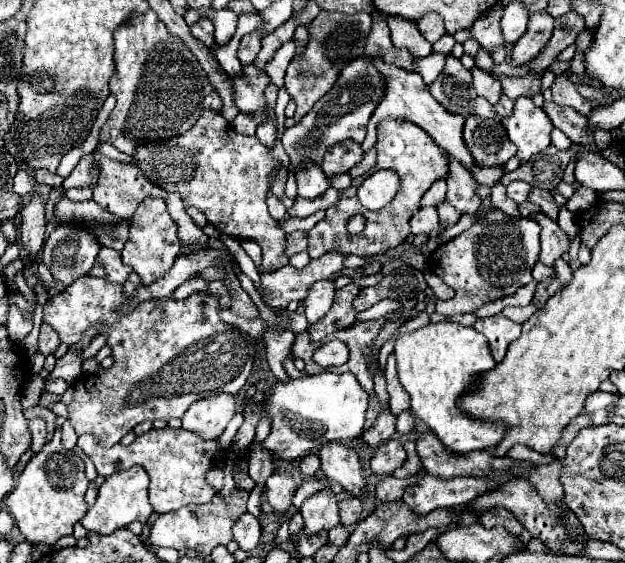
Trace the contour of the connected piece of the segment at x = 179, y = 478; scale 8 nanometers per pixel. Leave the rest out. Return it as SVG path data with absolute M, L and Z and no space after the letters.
M150 429L148 433L134 439L132 445L114 445L114 447L102 447L92 433L78 437L78 447L92 459L96 471L100 477L110 477L112 473L124 471L132 465L140 465L146 469L150 477L150 503L156 513L170 513L186 505L202 505L208 503L214 497L214 489L206 483L206 473L224 463L224 449L218 447L220 437L206 441L194 431L188 429Z

